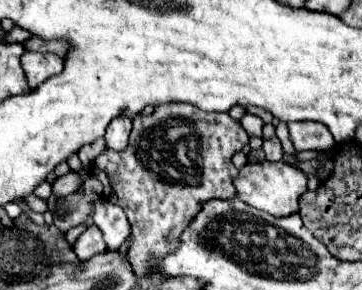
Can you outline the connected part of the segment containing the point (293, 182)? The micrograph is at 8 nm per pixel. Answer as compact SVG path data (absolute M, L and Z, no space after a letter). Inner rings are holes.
M263 160L263 162L255 162L255 164L251 164L251 162L245 164L239 170L233 184L237 188L237 196L245 204L249 204L257 210L269 212L277 218L283 218L283 216L291 216L291 214L299 212L299 196L307 190L307 174L285 162Z

